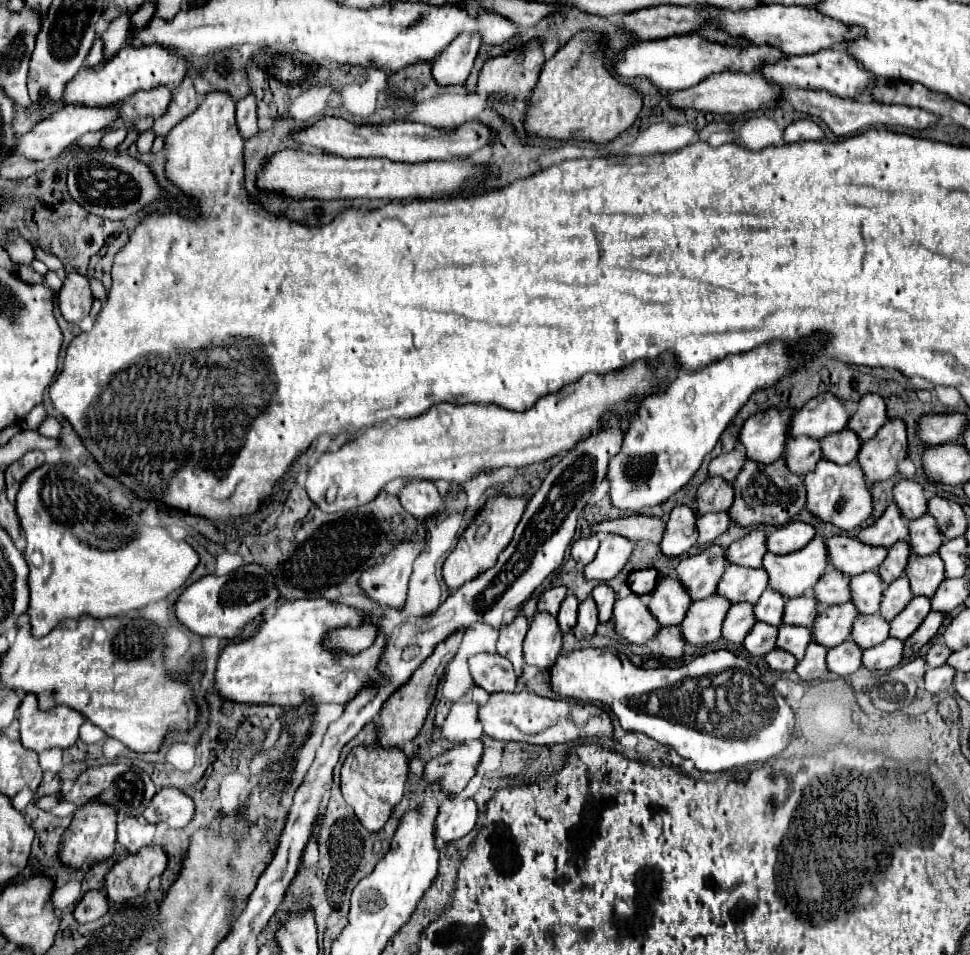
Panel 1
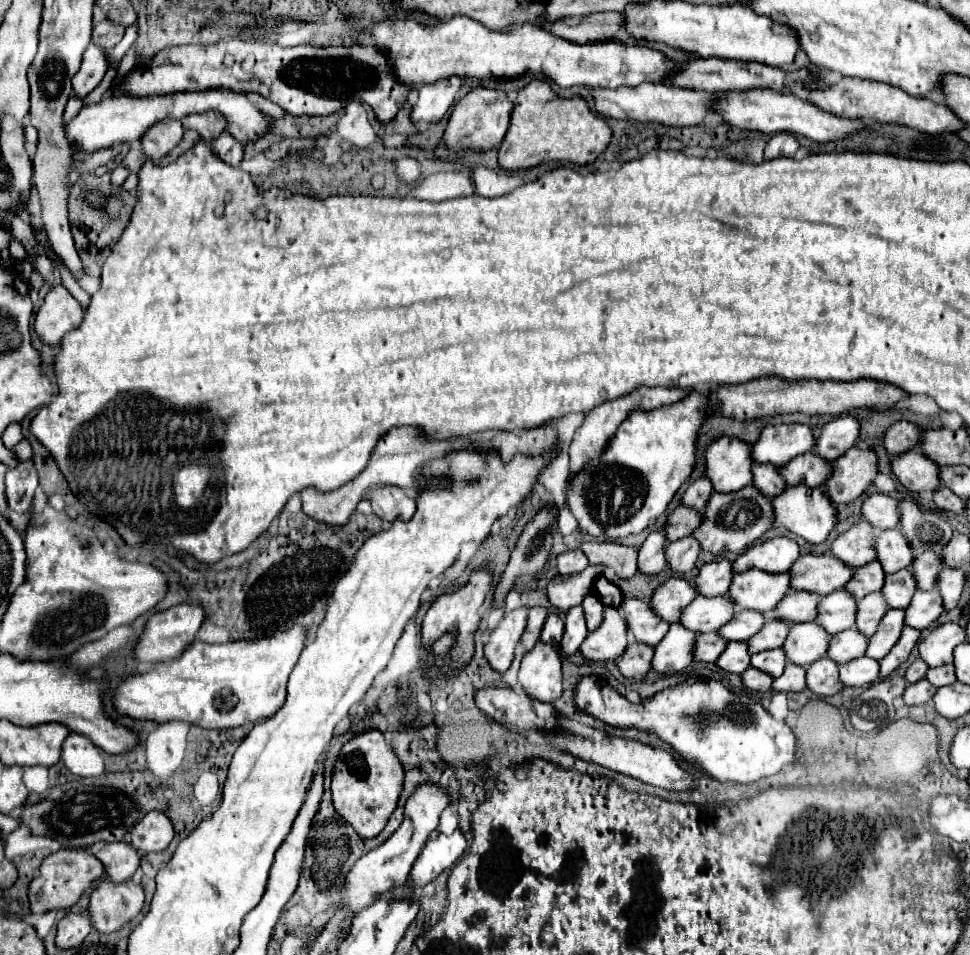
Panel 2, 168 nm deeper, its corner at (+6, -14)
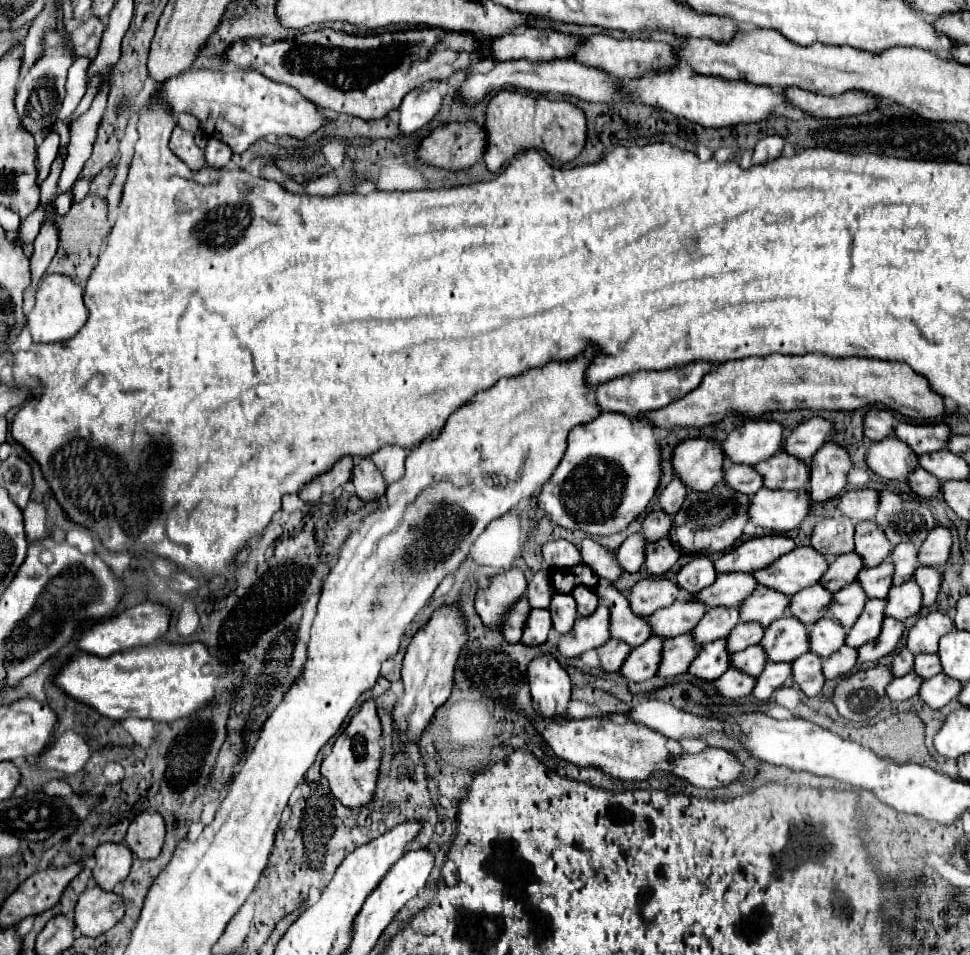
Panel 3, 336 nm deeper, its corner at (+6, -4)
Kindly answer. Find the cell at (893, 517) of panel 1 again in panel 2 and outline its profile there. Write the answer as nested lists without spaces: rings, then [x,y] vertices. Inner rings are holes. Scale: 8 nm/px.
[[[860,520],[856,526],[852,526],[848,532],[844,532],[834,540],[830,554],[846,562],[848,566],[860,568],[876,560],[874,540],[876,540],[874,528],[866,520]]]

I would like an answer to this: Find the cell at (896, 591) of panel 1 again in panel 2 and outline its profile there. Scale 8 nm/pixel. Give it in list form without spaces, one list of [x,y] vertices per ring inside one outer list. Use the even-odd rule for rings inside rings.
[[[876,592],[876,594],[868,594],[868,598],[862,598],[858,602],[858,614],[856,614],[856,628],[872,638],[872,634],[876,632],[880,620],[884,618],[884,614],[888,612],[888,604],[882,596],[882,592]]]

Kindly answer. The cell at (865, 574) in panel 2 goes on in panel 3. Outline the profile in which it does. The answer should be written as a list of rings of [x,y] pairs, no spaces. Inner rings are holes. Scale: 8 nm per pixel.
[[[854,552],[840,554],[830,562],[828,570],[820,578],[820,584],[824,588],[828,588],[830,592],[836,592],[836,588],[842,588],[844,584],[854,582],[856,580],[856,572],[860,572],[860,570],[862,570],[860,556],[854,556]]]

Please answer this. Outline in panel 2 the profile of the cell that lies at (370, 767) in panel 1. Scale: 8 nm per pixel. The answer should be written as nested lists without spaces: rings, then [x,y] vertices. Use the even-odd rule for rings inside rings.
[[[370,730],[354,736],[344,744],[332,774],[332,800],[336,812],[352,824],[360,838],[376,838],[396,810],[402,794],[404,768],[394,750],[384,742],[380,730]]]

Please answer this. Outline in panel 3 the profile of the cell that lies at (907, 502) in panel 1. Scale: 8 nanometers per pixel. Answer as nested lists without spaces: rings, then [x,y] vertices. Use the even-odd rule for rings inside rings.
[[[870,488],[844,492],[844,494],[838,498],[836,508],[838,508],[846,518],[850,518],[852,522],[872,520],[872,516],[876,514],[876,508],[878,508],[878,492],[876,492],[876,490],[870,490]]]

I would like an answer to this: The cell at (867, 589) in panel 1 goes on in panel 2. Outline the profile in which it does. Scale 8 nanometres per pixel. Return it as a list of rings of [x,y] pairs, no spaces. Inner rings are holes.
[[[836,590],[820,600],[816,622],[828,630],[828,634],[838,634],[856,626],[858,602],[854,594],[846,590]]]

